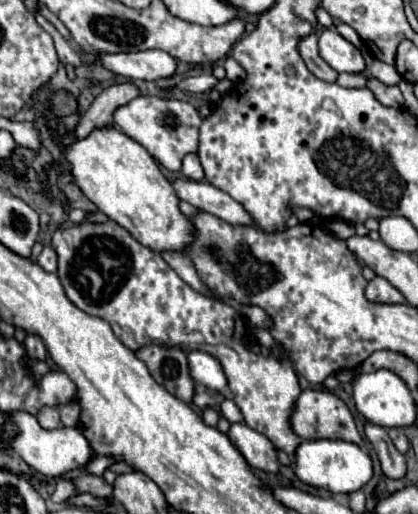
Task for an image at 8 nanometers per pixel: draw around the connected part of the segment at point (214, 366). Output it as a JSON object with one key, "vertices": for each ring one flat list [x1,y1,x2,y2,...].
{"vertices":[[188,352,188,366,192,370,192,378,196,382,202,382,206,388,210,388,214,392,220,392,228,386,222,364,212,354]]}

